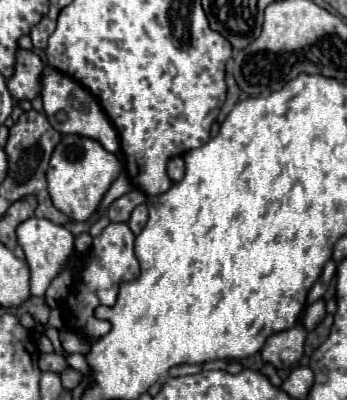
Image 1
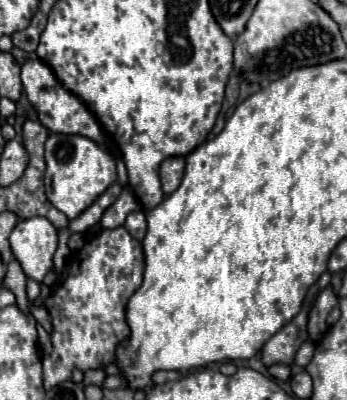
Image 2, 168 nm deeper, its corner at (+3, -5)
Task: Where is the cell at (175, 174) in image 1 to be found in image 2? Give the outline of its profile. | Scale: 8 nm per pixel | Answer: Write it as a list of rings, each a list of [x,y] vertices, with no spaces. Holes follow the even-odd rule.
[[[182,156],[164,160],[164,164],[160,166],[160,180],[162,180],[162,190],[166,196],[172,194],[180,186],[182,176],[184,176],[184,158]]]

